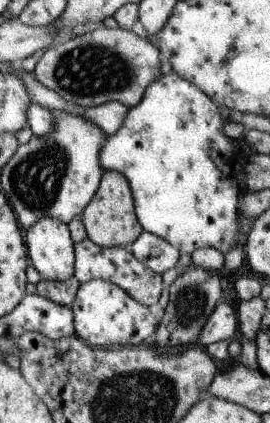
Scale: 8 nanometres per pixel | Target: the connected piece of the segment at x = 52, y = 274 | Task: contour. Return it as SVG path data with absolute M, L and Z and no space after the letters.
M40 217L24 233L29 263L42 280L67 280L73 275L74 246L65 223Z

